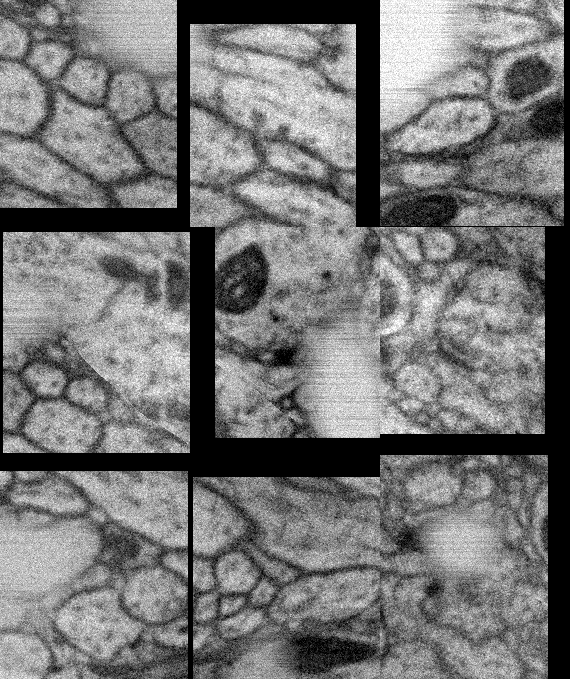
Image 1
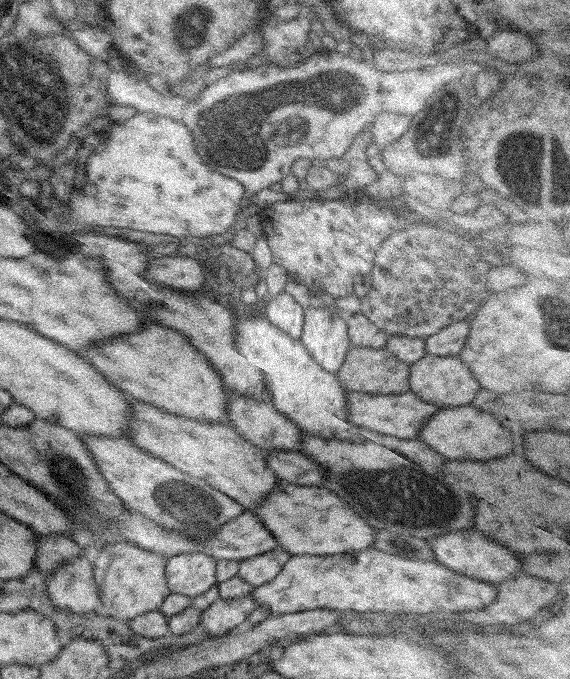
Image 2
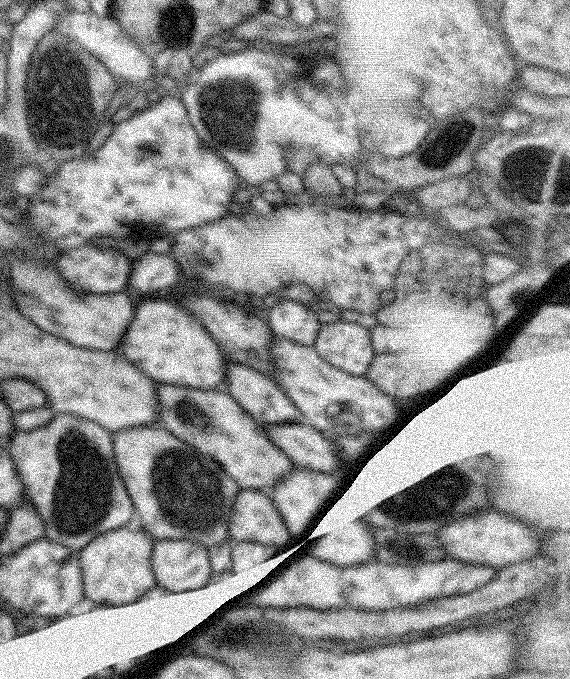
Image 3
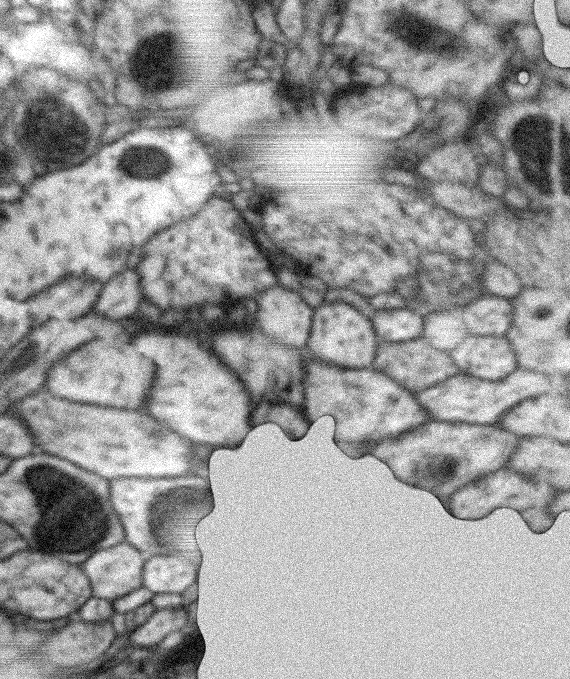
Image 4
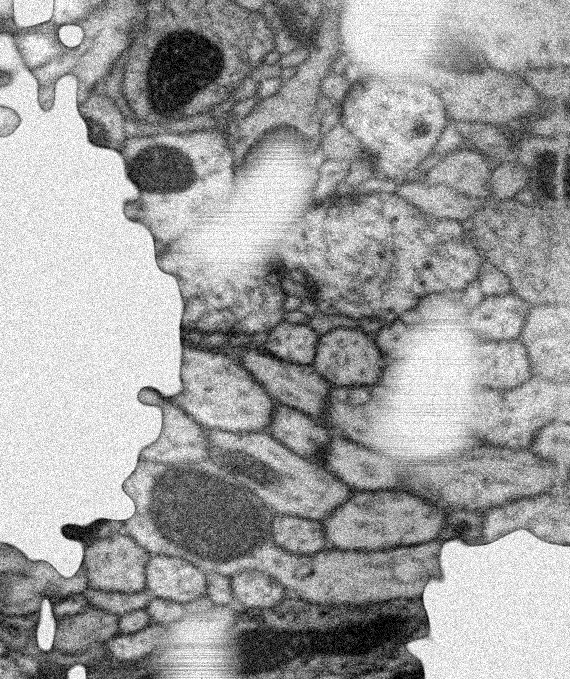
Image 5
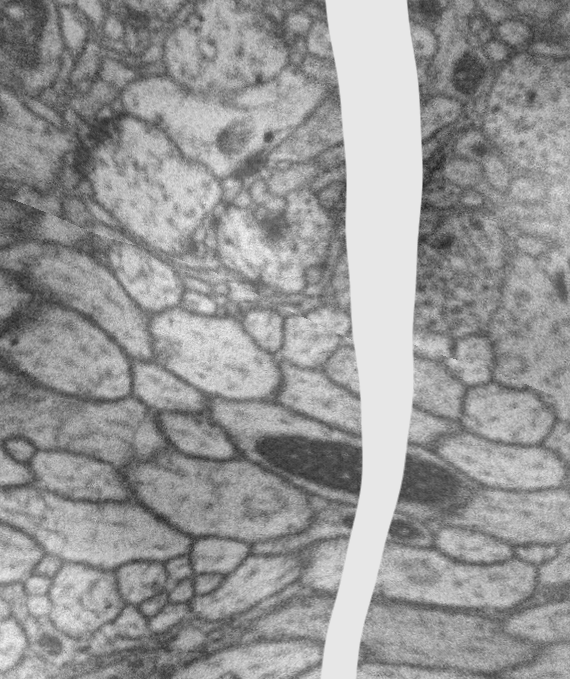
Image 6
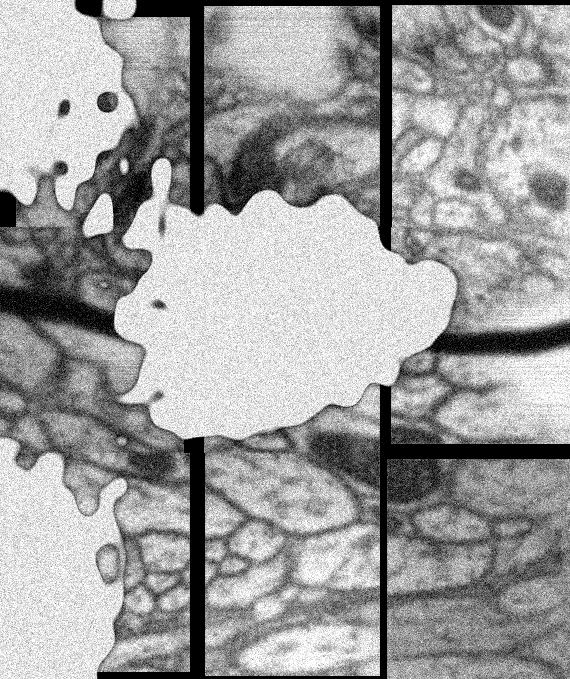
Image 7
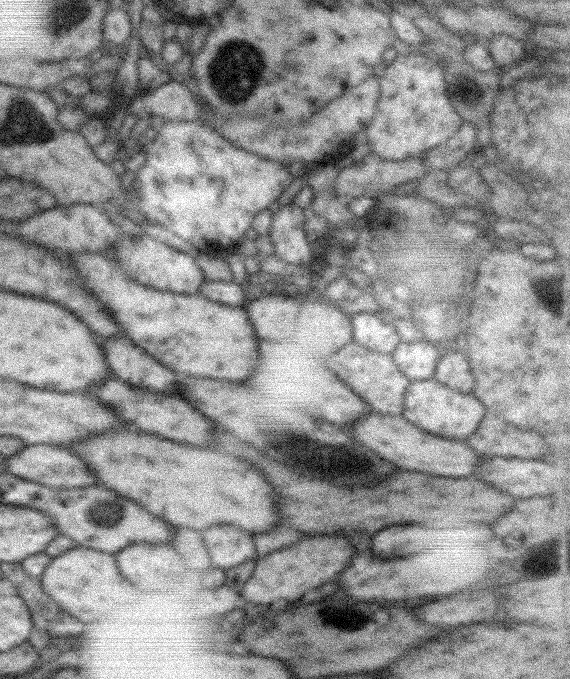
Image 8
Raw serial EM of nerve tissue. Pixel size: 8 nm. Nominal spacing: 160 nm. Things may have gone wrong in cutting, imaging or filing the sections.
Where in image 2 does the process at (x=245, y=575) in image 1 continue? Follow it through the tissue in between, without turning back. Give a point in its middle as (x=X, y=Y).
(x=262, y=569)

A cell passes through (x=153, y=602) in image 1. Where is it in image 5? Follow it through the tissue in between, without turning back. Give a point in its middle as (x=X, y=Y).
(x=172, y=579)

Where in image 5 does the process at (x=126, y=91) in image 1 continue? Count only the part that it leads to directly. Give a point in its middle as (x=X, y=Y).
(x=345, y=357)

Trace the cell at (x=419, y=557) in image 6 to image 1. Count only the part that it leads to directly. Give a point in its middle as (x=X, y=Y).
(x=451, y=121)

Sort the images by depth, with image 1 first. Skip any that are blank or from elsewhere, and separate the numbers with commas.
1, 8, 6, 7, 2, 3, 4, 5

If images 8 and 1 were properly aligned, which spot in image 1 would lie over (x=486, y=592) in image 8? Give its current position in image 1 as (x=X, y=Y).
(x=495, y=153)

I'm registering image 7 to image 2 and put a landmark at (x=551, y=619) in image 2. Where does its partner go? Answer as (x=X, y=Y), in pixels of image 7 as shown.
(x=544, y=577)

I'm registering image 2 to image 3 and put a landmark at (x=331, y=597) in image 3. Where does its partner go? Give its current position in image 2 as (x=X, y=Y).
(x=354, y=590)

